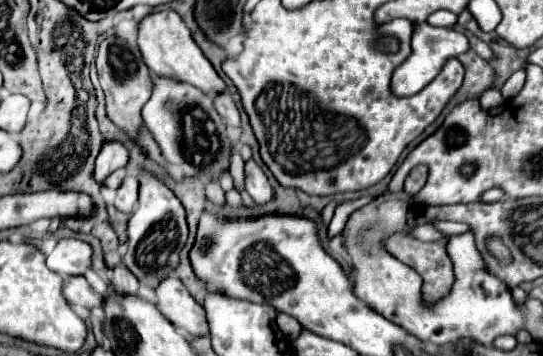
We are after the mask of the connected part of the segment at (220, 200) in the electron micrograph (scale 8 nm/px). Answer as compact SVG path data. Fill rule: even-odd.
M210 180L210 182L206 184L206 196L214 202L216 208L220 208L220 206L224 204L224 190L220 188L218 180Z

